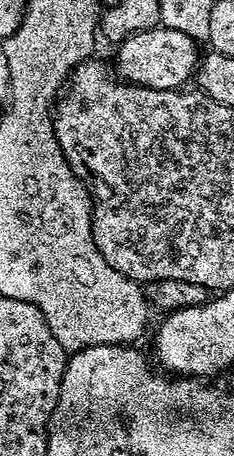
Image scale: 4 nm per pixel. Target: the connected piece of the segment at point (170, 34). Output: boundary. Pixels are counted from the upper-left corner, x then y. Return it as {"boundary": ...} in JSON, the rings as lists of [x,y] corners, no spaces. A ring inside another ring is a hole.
{"boundary":[[[158,26],[155,28],[148,28],[147,30],[143,30],[142,32],[135,32],[132,36],[125,37],[124,40],[121,41],[120,44],[116,45],[115,52],[117,52],[117,68],[115,64],[115,72],[118,77],[126,84],[137,84],[140,88],[154,88],[155,90],[171,90],[172,88],[180,89],[182,86],[188,85],[185,84],[194,79],[197,66],[199,63],[199,51],[197,52],[197,48],[199,48],[198,41],[193,40],[192,37],[187,34],[183,34],[183,30],[171,30],[170,28],[164,26]]]}

